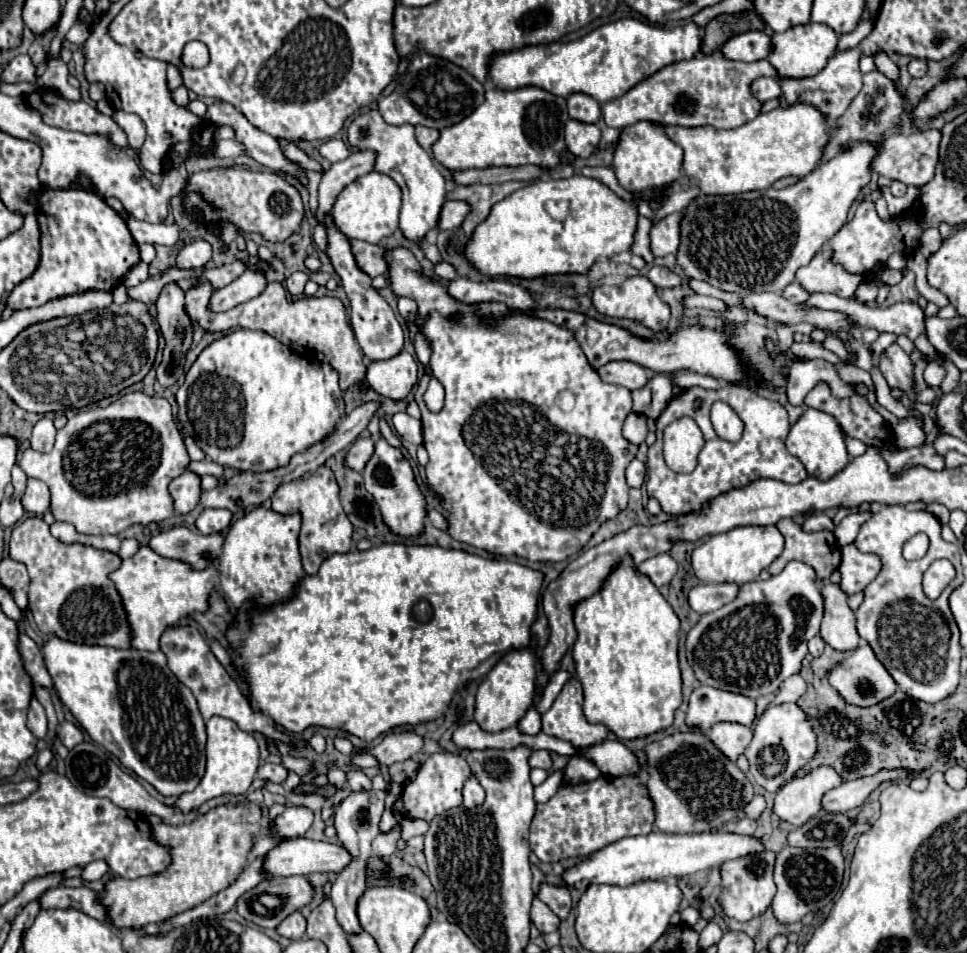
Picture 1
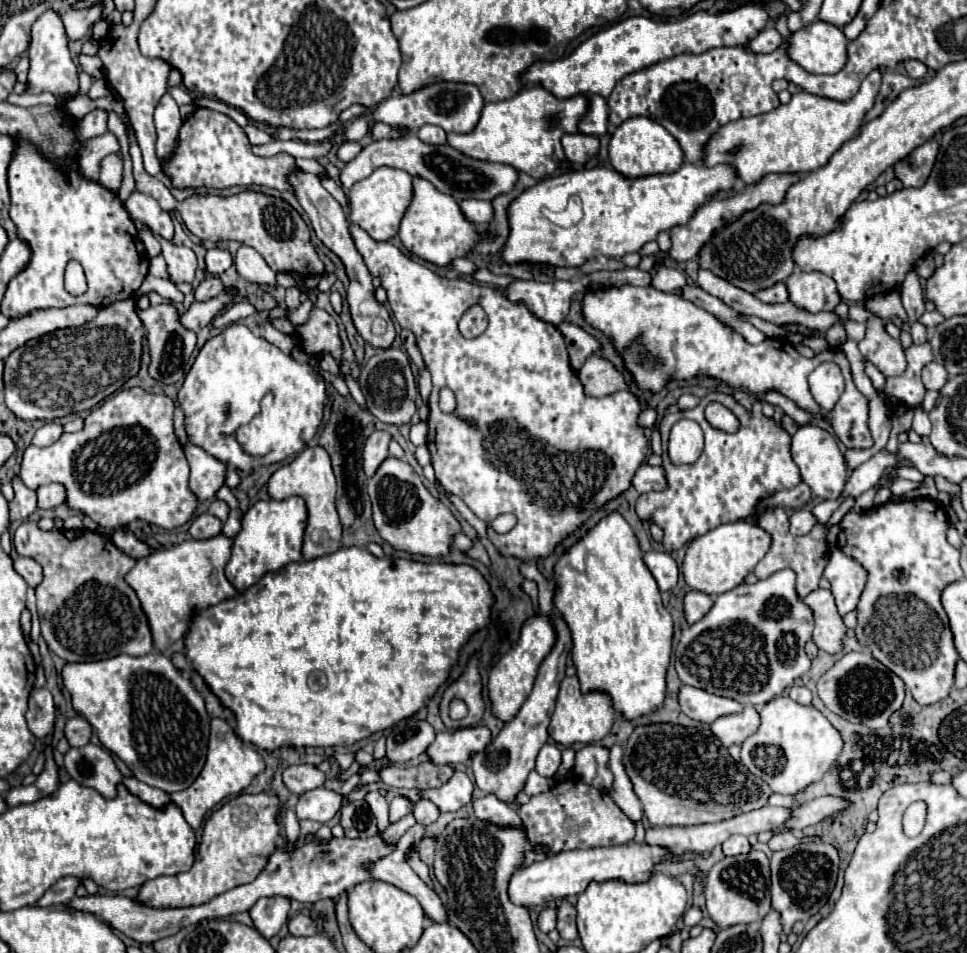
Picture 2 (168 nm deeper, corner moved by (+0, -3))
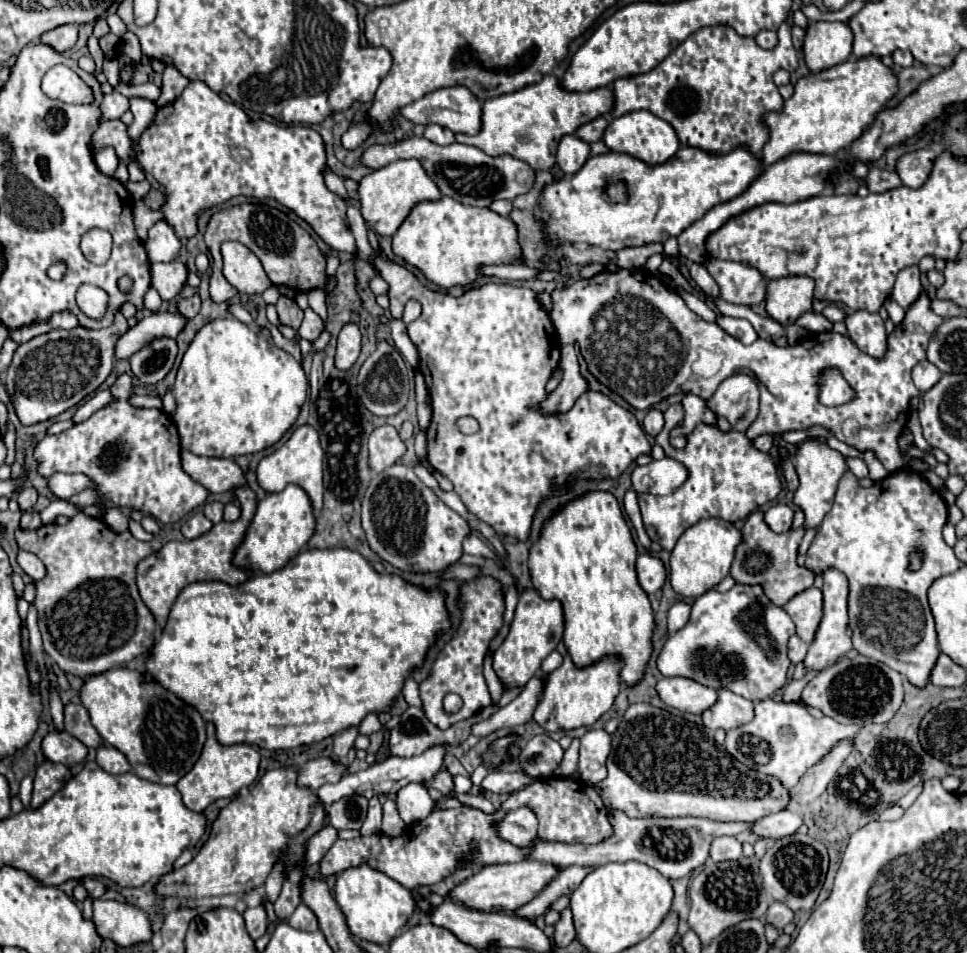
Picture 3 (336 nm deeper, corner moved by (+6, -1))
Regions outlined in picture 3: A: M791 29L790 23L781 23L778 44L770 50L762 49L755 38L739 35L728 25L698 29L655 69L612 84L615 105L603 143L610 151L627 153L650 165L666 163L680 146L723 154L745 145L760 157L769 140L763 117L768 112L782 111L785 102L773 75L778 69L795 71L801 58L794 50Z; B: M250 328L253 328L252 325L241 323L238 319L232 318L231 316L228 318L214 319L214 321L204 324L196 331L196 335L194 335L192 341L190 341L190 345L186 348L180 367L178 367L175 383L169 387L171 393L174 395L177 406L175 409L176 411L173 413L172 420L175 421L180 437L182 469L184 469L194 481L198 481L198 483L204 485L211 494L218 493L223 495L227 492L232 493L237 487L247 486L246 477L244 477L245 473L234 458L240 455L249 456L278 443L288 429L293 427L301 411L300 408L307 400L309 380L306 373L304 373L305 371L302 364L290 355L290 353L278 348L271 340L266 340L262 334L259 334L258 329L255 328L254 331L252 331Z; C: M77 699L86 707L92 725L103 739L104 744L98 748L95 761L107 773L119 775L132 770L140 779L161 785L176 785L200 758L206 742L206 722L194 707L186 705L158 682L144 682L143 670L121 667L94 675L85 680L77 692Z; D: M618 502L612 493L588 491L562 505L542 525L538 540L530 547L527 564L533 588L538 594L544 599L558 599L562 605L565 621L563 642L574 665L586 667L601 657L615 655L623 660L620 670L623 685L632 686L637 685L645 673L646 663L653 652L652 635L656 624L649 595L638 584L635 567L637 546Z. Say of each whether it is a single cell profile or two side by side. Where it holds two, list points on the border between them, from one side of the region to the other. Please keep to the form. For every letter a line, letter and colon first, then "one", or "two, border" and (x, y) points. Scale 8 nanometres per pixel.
A: two, border (611, 117), (619, 116), (632, 110), (649, 110), (665, 120), (673, 128), (681, 145)
B: two, border (182, 449), (186, 448), (200, 455), (233, 458)
C: two, border (104, 743), (114, 746), (125, 757), (131, 769)
D: one

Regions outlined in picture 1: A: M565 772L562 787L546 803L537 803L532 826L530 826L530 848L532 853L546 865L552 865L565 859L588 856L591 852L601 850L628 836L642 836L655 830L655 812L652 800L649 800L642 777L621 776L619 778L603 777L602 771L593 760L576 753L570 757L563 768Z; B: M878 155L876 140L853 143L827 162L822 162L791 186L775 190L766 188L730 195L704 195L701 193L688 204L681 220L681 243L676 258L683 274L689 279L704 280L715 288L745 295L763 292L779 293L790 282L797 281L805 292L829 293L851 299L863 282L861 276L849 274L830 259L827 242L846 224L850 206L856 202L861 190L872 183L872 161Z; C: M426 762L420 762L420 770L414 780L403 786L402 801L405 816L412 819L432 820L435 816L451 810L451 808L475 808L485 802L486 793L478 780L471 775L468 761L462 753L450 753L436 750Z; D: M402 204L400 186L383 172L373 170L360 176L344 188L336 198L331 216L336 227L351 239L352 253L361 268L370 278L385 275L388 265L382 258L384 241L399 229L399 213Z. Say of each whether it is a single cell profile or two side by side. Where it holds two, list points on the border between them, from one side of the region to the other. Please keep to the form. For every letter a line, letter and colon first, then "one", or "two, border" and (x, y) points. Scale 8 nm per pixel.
A: two, border (602, 777), (575, 784), (564, 783)
B: two, border (825, 246), (808, 263), (802, 265), (795, 272), (795, 280)
C: two, border (471, 775), (463, 784), (461, 792), (462, 805)
D: two, border (351, 239), (361, 239), (370, 243), (383, 244)

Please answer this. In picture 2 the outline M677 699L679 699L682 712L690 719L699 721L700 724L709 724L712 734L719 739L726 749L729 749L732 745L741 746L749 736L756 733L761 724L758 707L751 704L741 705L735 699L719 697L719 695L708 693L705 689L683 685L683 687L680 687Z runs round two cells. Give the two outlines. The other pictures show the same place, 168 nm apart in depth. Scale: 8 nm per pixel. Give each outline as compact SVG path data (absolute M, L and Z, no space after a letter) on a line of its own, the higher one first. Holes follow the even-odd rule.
M689 685L680 687L677 699L682 712L690 719L699 721L700 724L711 724L723 715L735 715L743 711L743 705L735 699L719 697L708 693L705 689L697 689Z
M744 704L740 714L723 715L709 724L709 727L722 746L729 749L732 745L741 746L749 736L756 733L760 724L758 707Z

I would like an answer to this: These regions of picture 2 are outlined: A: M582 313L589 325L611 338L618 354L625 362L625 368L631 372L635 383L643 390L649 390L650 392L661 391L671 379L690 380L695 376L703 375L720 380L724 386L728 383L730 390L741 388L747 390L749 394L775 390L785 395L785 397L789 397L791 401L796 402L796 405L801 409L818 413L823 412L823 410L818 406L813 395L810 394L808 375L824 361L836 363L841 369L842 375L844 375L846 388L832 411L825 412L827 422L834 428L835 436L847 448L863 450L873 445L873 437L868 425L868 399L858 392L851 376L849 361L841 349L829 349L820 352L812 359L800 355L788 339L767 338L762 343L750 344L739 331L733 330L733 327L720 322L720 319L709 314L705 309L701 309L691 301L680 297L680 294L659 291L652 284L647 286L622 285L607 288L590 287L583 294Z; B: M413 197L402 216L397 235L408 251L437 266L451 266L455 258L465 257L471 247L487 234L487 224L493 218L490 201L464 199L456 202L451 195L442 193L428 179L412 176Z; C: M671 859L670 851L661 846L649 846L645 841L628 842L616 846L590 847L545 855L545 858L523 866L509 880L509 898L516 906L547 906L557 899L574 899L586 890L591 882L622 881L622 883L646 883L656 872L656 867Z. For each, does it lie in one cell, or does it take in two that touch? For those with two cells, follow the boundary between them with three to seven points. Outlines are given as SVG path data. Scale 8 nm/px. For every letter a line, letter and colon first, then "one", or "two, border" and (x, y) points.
A: one
B: two, border (459, 202), (459, 209), (468, 220), (474, 225), (485, 227)
C: one

